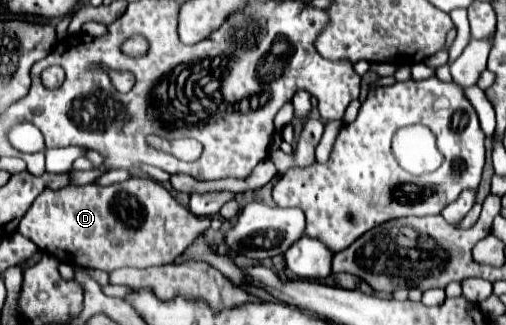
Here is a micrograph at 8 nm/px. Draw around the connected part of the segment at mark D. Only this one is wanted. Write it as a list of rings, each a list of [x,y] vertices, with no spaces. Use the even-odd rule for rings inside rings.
[[[131,176],[123,182],[115,182],[109,186],[87,184],[87,186],[65,186],[59,190],[43,190],[33,206],[27,210],[17,230],[33,240],[39,250],[53,254],[57,260],[65,260],[65,264],[81,266],[81,268],[97,268],[105,272],[113,272],[117,268],[147,268],[147,266],[163,266],[171,264],[177,256],[181,256],[187,246],[207,230],[209,220],[191,216],[187,208],[175,202],[175,198],[165,190],[165,186],[153,178]]]

